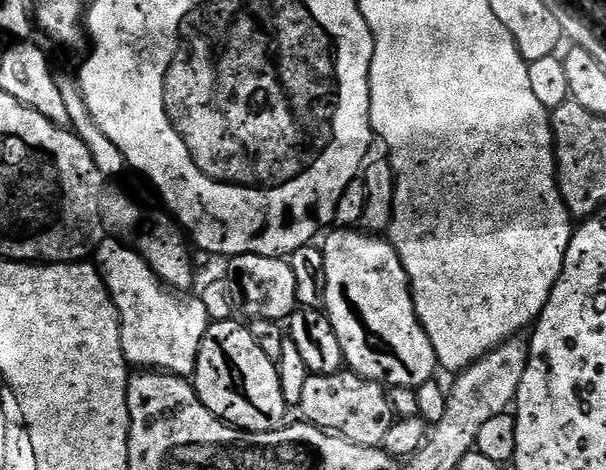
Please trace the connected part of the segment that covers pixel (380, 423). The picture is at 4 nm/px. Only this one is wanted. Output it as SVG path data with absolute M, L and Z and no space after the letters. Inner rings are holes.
M341 370L329 376L306 378L302 402L298 406L303 419L315 428L342 436L352 444L365 444L367 448L383 445L390 426L394 423L389 389L376 380L362 378L351 370Z

